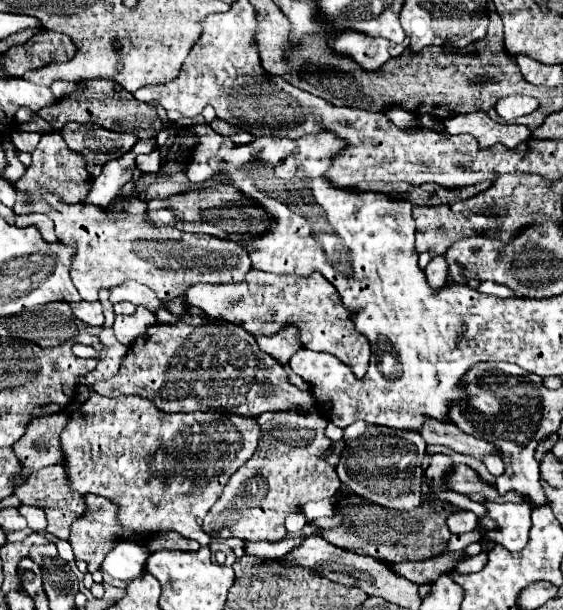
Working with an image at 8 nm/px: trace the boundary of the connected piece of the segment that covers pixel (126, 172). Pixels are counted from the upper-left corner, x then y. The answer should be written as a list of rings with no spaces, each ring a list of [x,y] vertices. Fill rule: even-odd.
[[[131,149],[129,153],[125,153],[121,159],[111,159],[103,165],[103,171],[99,177],[95,177],[93,181],[93,189],[87,195],[85,203],[87,205],[97,205],[97,207],[105,207],[111,205],[111,201],[117,197],[117,189],[133,175],[133,167],[135,167],[135,151]]]

